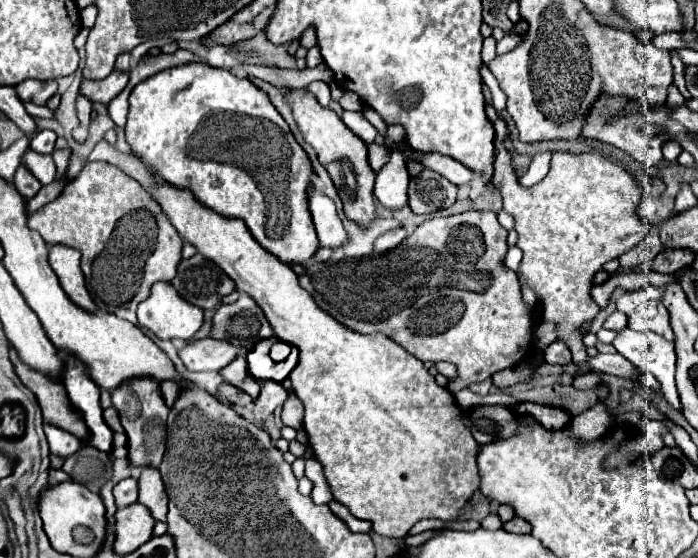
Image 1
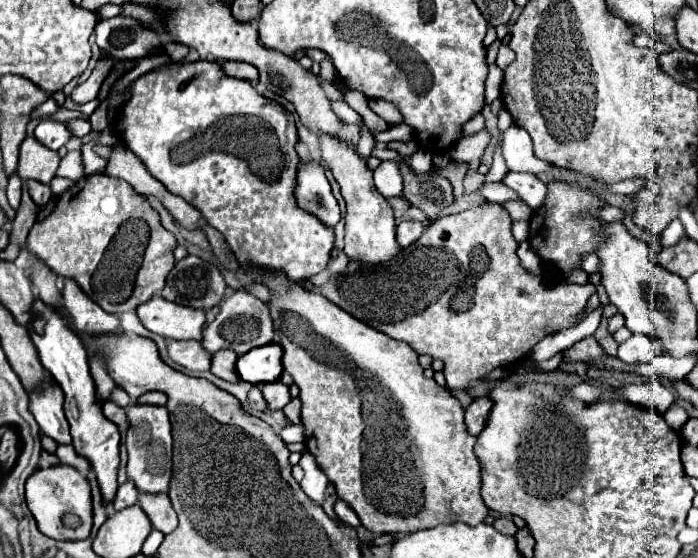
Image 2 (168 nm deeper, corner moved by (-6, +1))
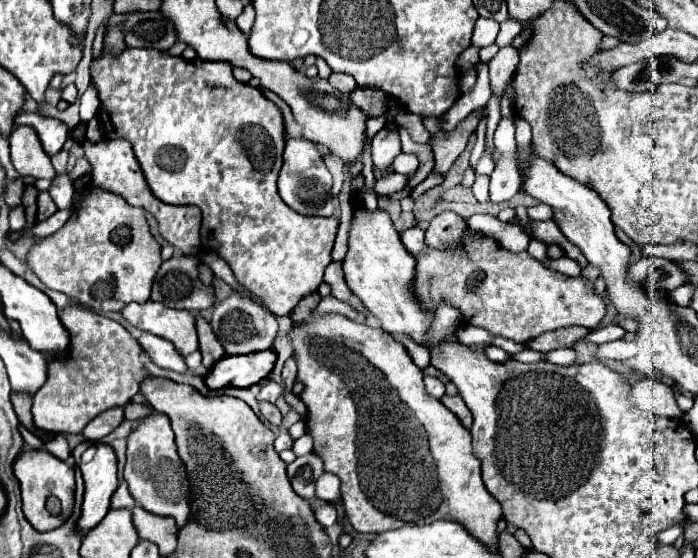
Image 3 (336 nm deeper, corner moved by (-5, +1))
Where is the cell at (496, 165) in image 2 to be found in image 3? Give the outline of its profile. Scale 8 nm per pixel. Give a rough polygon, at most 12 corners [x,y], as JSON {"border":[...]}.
{"border":[[477,175],[473,183],[475,199],[489,199],[489,177]]}

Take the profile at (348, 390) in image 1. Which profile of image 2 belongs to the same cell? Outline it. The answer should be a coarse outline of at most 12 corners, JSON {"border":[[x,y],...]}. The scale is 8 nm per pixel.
{"border":[[264,281],[306,451],[372,533],[482,523],[418,353]]}

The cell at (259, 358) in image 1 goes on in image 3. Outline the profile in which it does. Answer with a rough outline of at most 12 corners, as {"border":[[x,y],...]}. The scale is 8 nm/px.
{"border":[[277,355],[223,357],[207,387],[251,387],[265,379]]}

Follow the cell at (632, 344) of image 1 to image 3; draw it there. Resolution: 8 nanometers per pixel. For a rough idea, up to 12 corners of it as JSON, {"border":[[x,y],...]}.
{"border":[[625,339],[599,345],[597,355],[625,361],[637,355],[637,345]]}

